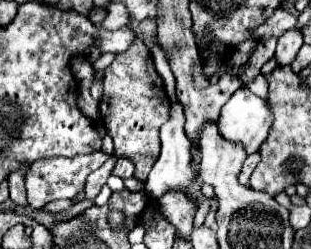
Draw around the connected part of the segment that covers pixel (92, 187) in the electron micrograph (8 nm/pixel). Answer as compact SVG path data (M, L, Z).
M111 156L103 166L99 166L95 172L89 174L87 184L85 184L85 198L95 200L95 196L99 194L99 190L105 186L105 182L107 182L107 178L109 178L113 166L115 166L115 162L117 162L117 158Z

